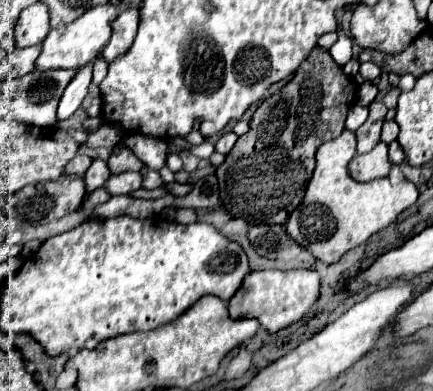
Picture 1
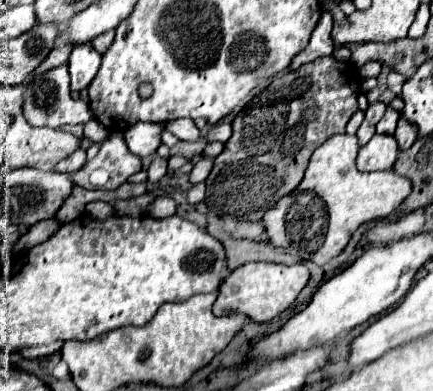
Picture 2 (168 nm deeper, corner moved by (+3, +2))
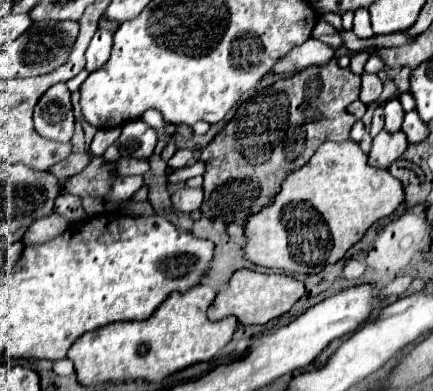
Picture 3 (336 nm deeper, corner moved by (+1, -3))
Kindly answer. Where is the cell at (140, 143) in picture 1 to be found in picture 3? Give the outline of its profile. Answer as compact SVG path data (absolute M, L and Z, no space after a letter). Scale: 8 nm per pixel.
M131 121L123 125L121 135L117 139L121 157L151 157L155 145L157 145L157 133L143 121Z

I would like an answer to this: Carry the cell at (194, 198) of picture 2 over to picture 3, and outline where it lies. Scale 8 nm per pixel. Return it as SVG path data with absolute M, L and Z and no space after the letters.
M183 187L183 189L177 189L173 195L171 195L171 203L177 211L183 211L183 213L191 213L195 209L199 209L203 201L203 191L201 189L191 189L191 187Z

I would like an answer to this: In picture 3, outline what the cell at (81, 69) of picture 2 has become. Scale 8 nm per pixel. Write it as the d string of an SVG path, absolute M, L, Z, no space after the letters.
M97 29L95 37L91 39L91 45L85 53L87 57L87 71L95 71L99 67L103 67L111 55L111 47L113 47L113 31L109 29Z

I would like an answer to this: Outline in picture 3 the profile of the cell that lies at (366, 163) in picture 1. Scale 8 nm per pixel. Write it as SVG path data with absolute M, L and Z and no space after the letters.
M381 129L381 133L373 139L373 147L369 153L369 163L379 169L387 169L393 161L397 161L407 149L407 135L403 131L389 133Z

